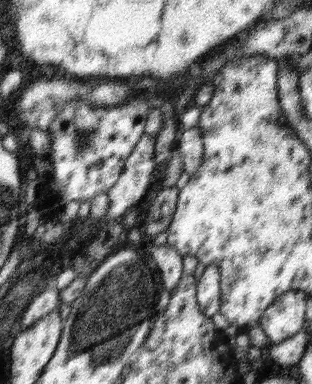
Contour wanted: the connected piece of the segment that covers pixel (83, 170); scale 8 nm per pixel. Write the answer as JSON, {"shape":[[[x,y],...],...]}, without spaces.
{"shape":[[[134,95],[113,107],[88,106],[79,98],[70,99],[62,107],[48,129],[51,137],[48,159],[53,171],[50,178],[45,179],[36,199],[36,208],[45,210],[42,223],[58,218],[65,203],[93,199],[115,185],[126,159],[144,134],[149,107],[145,97]]]}

